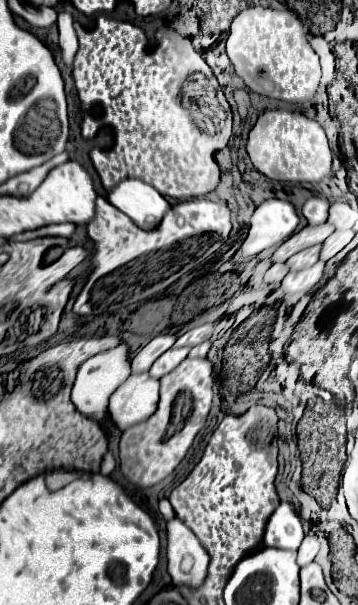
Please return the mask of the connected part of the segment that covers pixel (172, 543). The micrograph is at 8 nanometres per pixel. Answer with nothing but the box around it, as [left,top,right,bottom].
[167,518,209,588]

